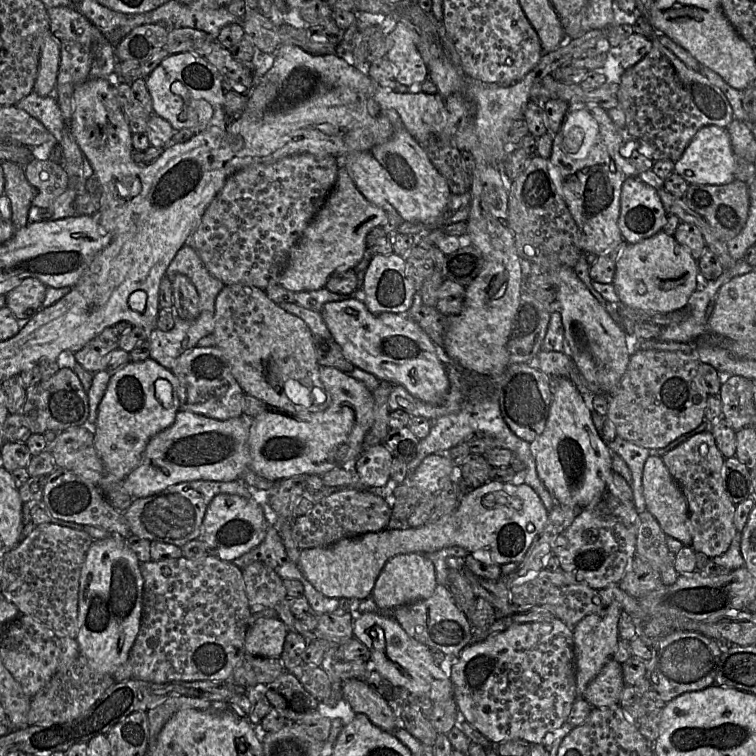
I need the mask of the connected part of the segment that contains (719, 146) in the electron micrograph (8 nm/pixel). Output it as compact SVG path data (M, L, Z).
M716 125L702 127L692 138L681 158L675 162L674 172L689 184L722 185L736 180L736 156L727 128Z

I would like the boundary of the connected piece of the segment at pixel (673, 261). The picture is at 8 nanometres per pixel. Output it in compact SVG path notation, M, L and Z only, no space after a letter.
M663 230L635 244L628 244L620 254L612 283L621 303L646 312L670 313L684 309L700 286L698 262L674 236Z

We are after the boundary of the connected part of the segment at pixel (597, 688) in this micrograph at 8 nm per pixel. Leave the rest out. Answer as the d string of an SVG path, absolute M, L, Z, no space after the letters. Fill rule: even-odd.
M610 659L589 683L582 698L593 708L620 706L620 696L625 686L622 665Z

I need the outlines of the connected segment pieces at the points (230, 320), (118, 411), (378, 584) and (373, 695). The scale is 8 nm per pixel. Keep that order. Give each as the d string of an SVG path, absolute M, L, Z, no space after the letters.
M246 284L225 285L216 298L214 325L213 336L216 340L216 346L223 352L234 378L245 394L249 394L263 401L267 407L291 413L312 413L316 410L316 407L322 406L329 399L329 393L321 381L320 365L317 361L312 332L302 319L286 312L283 308L279 307L278 304L272 301L267 296L265 290Z
M153 358L129 362L111 375L94 426L94 445L105 469L103 490L124 481L141 461L148 441L171 426L179 410L178 379Z
M408 553L397 555L384 565L375 582L371 598L382 609L395 609L399 606L428 599L437 586L435 568L426 555Z
M362 680L344 681L341 694L356 714L365 715L380 729L393 733L397 728L402 728L401 718L395 717L387 700Z

